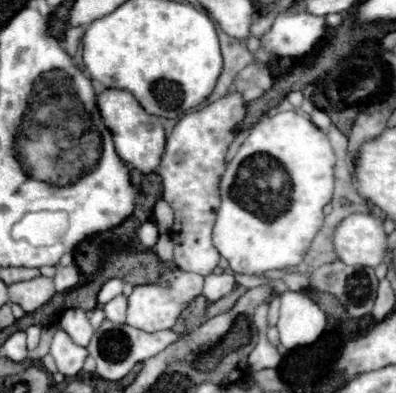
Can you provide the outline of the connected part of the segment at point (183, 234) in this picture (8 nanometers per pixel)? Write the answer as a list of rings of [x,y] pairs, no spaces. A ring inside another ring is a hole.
[[[228,93],[220,101],[186,113],[166,139],[166,151],[160,163],[160,177],[164,185],[162,197],[174,209],[174,225],[170,237],[174,241],[174,261],[180,269],[208,275],[218,265],[218,251],[212,245],[212,225],[220,207],[218,181],[226,169],[226,151],[234,141],[234,131],[244,119],[246,107],[242,95]]]

